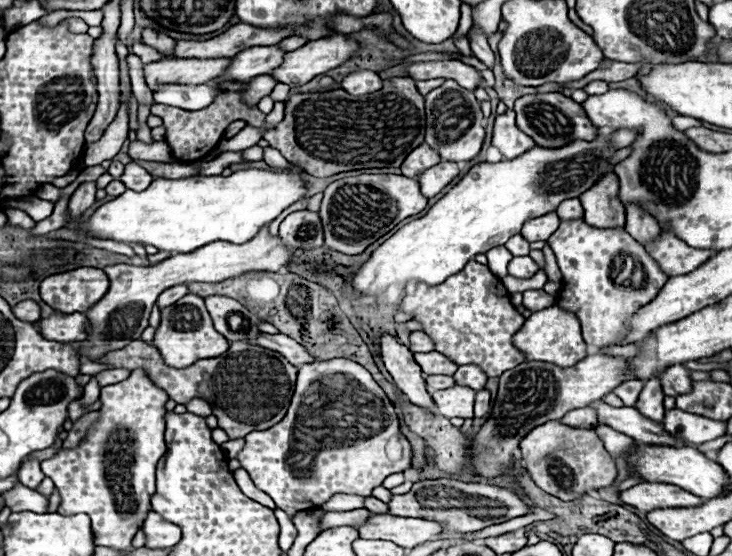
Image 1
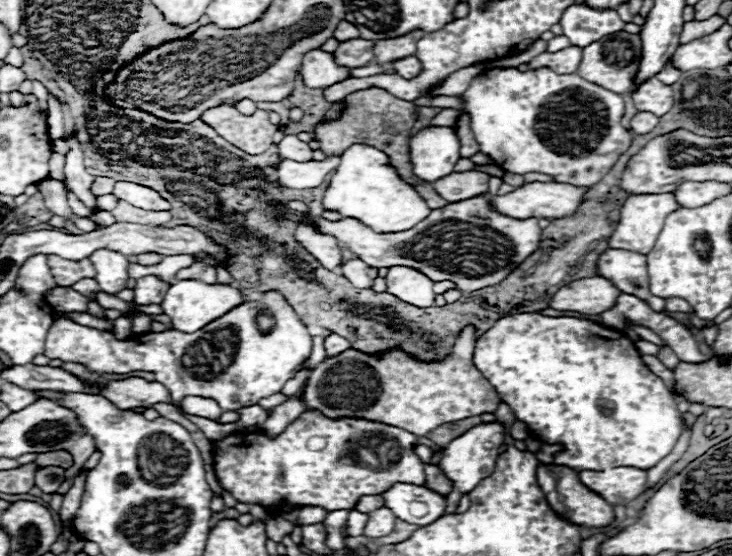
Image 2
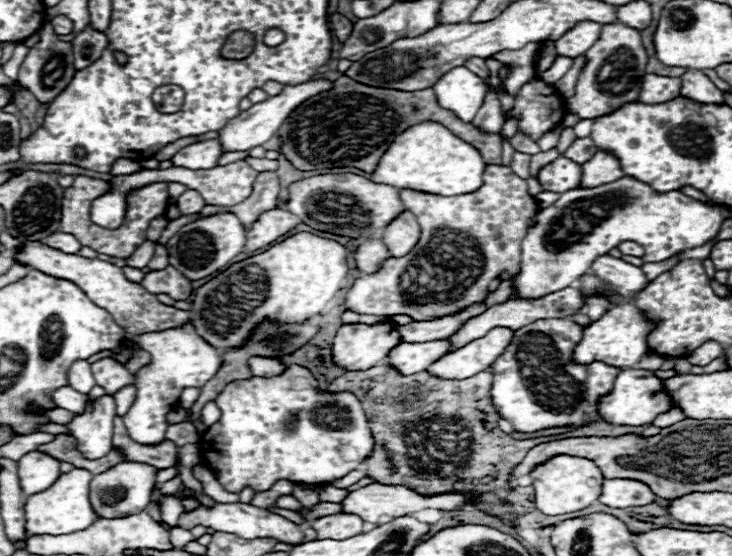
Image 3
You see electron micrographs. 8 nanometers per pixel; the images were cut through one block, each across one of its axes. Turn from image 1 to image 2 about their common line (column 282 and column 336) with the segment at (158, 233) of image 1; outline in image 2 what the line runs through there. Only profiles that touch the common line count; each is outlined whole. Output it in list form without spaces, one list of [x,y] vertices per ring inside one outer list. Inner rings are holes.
[[[364,144],[350,146],[342,154],[340,166],[336,168],[324,194],[324,208],[340,212],[344,218],[356,218],[370,226],[374,232],[410,230],[430,214],[428,204],[420,198],[414,186],[396,174],[388,162],[388,156]]]

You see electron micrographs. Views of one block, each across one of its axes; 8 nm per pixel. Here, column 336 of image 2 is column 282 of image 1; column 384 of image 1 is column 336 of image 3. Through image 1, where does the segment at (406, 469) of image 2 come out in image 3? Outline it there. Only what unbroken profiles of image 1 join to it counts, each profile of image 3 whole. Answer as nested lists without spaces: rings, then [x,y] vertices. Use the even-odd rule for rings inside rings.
[[[288,366],[284,374],[272,378],[252,376],[248,380],[230,382],[216,398],[216,406],[222,418],[202,434],[200,450],[202,458],[216,470],[218,482],[228,492],[238,494],[244,486],[250,486],[254,492],[264,492],[278,480],[302,484],[330,482],[356,470],[374,448],[364,410],[354,394],[330,394],[320,390],[316,378],[302,366]]]

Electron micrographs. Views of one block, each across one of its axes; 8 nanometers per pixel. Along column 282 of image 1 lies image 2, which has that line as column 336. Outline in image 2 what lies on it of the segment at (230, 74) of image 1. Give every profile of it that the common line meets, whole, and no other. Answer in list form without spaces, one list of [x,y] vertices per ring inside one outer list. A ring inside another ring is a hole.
[[[354,38],[354,40],[348,40],[348,42],[340,42],[334,56],[336,56],[340,66],[348,66],[348,68],[366,66],[374,60],[374,42],[368,42],[364,38]]]

